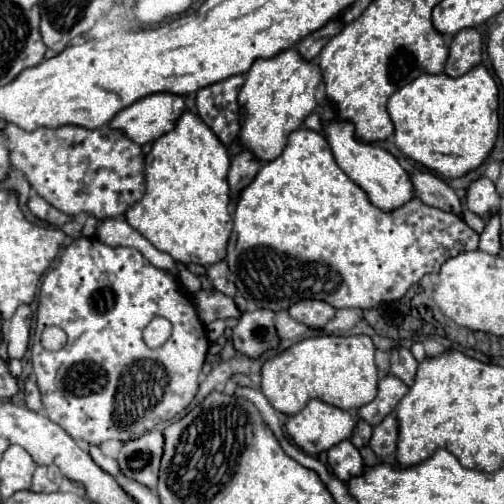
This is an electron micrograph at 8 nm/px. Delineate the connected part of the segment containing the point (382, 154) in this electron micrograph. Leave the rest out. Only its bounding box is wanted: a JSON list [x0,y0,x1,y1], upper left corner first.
[323,120,415,212]

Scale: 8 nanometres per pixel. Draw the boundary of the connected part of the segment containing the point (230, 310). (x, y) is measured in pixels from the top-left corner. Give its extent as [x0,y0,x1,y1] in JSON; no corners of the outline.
[193,288,241,326]

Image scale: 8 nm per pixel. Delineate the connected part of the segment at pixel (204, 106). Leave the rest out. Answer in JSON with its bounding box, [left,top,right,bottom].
[197,76,243,146]

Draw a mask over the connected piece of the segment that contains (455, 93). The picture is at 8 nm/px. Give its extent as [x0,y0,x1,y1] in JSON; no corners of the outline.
[387,66,499,178]

